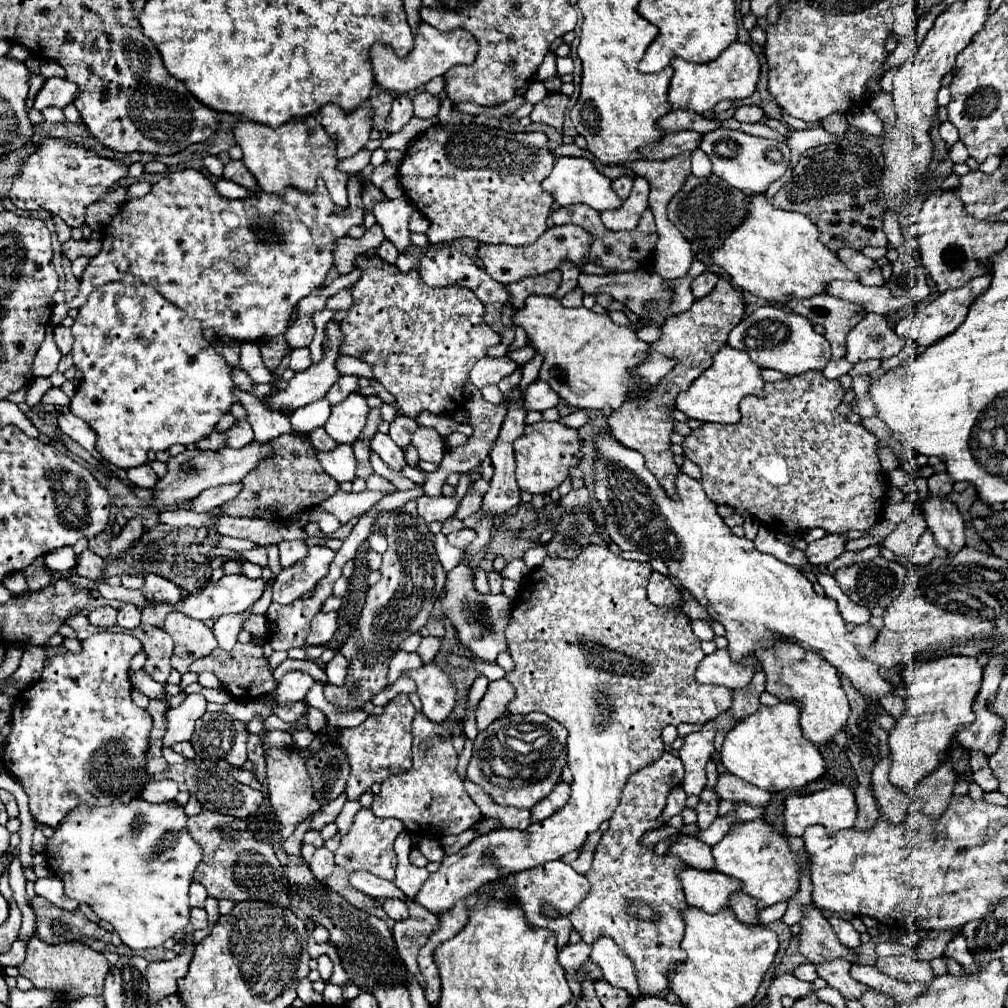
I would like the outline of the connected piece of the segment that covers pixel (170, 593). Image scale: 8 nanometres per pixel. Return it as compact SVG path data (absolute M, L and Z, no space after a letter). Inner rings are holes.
M144 575L144 595L150 603L156 603L156 601L168 601L168 603L176 603L180 597L182 597L182 589L172 583L170 579L164 579L160 575Z

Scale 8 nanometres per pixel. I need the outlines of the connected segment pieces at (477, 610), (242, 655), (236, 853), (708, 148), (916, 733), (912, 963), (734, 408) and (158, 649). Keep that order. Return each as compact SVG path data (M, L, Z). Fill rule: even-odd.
M466 555L462 557L462 561L452 571L448 571L444 597L440 599L440 613L456 629L458 641L464 647L468 647L476 657L480 657L482 661L490 661L492 663L492 661L496 661L496 657L500 653L508 651L506 625L510 623L512 605L514 605L514 599L510 599L504 593L482 594L476 591L472 565L466 561Z
M236 643L236 647L232 651L214 649L214 653L194 661L190 665L190 671L198 673L198 675L204 673L204 671L212 671L218 677L218 681L222 683L222 687L234 699L258 699L262 695L272 693L278 685L278 681L274 679L274 669L270 667L268 657L264 657L262 647L254 645L254 643Z
M204 809L200 815L188 819L188 831L204 851L202 863L194 873L194 881L202 883L208 889L208 895L216 899L230 899L230 901L260 899L282 907L290 907L284 867L274 855L272 845L256 841L248 833L244 819L234 819Z
M714 129L710 133L704 133L700 149L708 155L708 159L712 161L712 171L720 179L726 181L734 189L742 189L744 193L764 193L770 183L774 183L786 173L788 163L790 163L788 145L774 139L754 137L754 135L748 135L742 131L730 131L730 129ZM770 149L778 149L784 155L782 163L774 163L766 157Z
M946 655L938 659L916 661L904 671L910 679L906 691L906 709L898 719L896 727L890 731L890 781L900 785L906 793L912 793L922 777L934 771L940 761L940 753L950 747L952 735L960 725L970 725L974 721L972 701L982 683L982 665L976 657L966 655Z
M896 955L896 957L878 957L874 967L898 981L906 983L930 983L934 973L930 963L916 959L914 955Z
M724 345L718 353L712 357L712 365L688 387L688 391L680 393L676 397L676 409L686 413L692 419L700 421L714 421L714 423L738 423L740 411L738 403L746 395L762 395L764 379L760 377L760 369L748 353L730 349L730 345Z
M115 625L110 627L109 632L114 633L130 633L136 635L142 641L144 653L148 655L144 671L158 683L166 683L168 675L170 675L170 655L174 649L172 639L158 627L148 627L148 625L138 625L136 629L124 630L123 628Z

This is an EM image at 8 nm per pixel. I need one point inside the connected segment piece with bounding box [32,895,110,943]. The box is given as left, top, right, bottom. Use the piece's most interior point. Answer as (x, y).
(53, 925)

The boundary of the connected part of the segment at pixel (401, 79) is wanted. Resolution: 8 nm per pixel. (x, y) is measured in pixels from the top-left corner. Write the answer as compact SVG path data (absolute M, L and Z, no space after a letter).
M422 23L414 35L414 49L406 57L400 59L392 53L392 49L376 43L374 49L370 51L370 63L374 69L376 85L396 95L402 95L402 93L422 89L430 79L444 75L454 65L460 65L460 63L470 65L476 59L476 53L478 53L478 43L468 31L454 29L448 33L438 33L428 23Z

